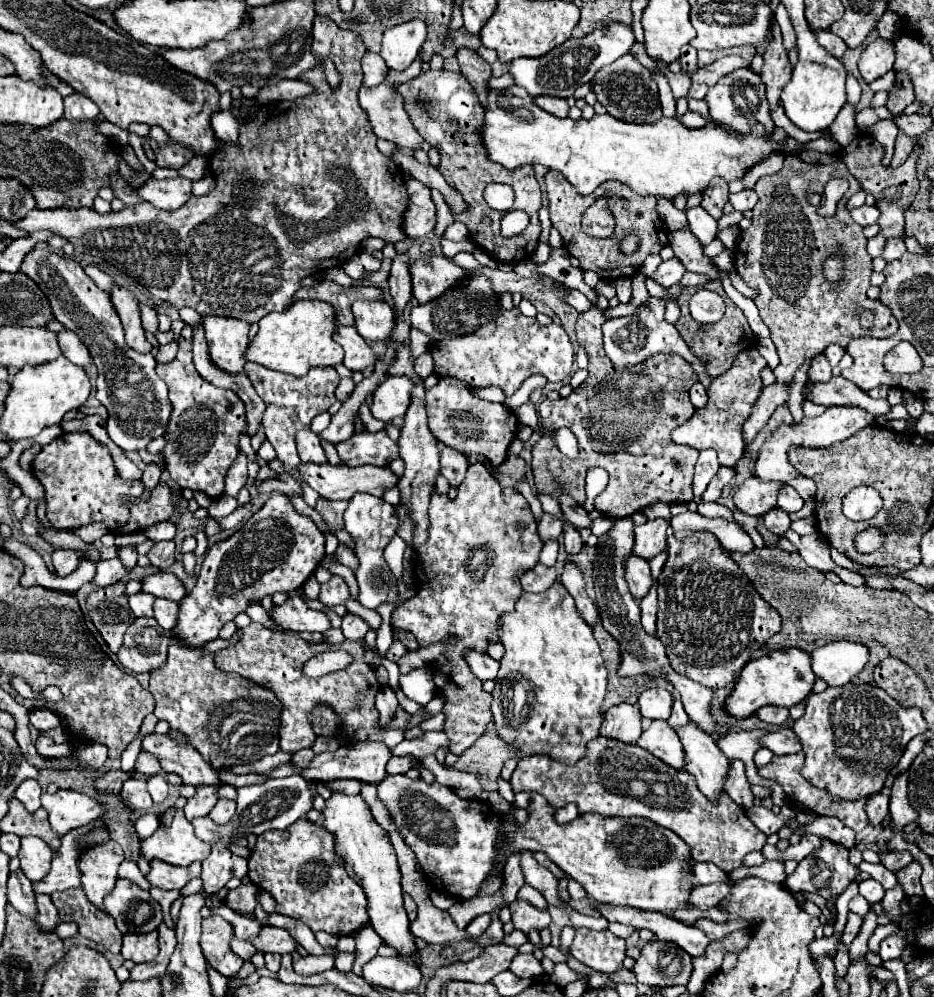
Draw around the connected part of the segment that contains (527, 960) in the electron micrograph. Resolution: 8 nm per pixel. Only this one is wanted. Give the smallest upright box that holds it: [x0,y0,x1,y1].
[509,955,545,979]

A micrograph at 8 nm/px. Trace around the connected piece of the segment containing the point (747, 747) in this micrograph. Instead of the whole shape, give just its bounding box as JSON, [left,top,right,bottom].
[717,729,769,785]

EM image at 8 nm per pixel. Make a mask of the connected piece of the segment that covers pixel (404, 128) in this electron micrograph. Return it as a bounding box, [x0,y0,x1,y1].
[359,57,423,153]

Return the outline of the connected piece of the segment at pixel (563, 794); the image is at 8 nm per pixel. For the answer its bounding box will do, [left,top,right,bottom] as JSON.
[511,735,767,873]

